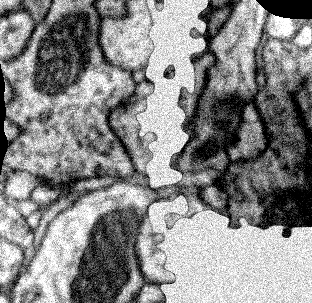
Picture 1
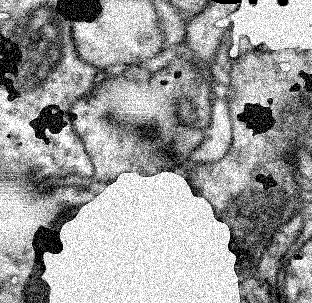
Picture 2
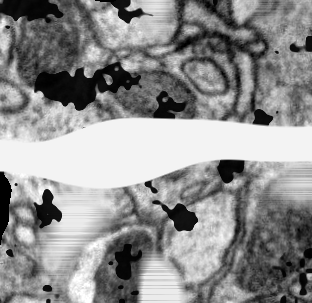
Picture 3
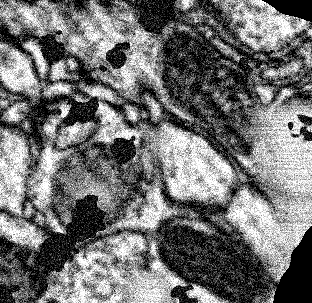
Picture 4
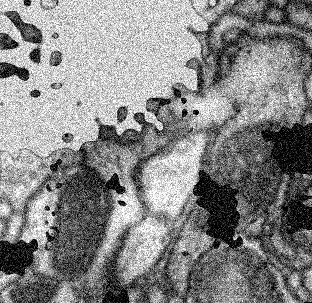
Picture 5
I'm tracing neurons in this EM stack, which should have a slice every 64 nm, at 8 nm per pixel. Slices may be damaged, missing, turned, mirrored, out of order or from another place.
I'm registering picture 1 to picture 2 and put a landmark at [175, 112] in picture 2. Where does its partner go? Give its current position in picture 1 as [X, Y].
[213, 111]

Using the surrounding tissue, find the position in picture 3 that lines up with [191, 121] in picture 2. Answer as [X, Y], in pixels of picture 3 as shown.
[213, 82]

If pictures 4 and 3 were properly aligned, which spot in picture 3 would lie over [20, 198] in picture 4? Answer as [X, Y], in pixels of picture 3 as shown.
[126, 45]

